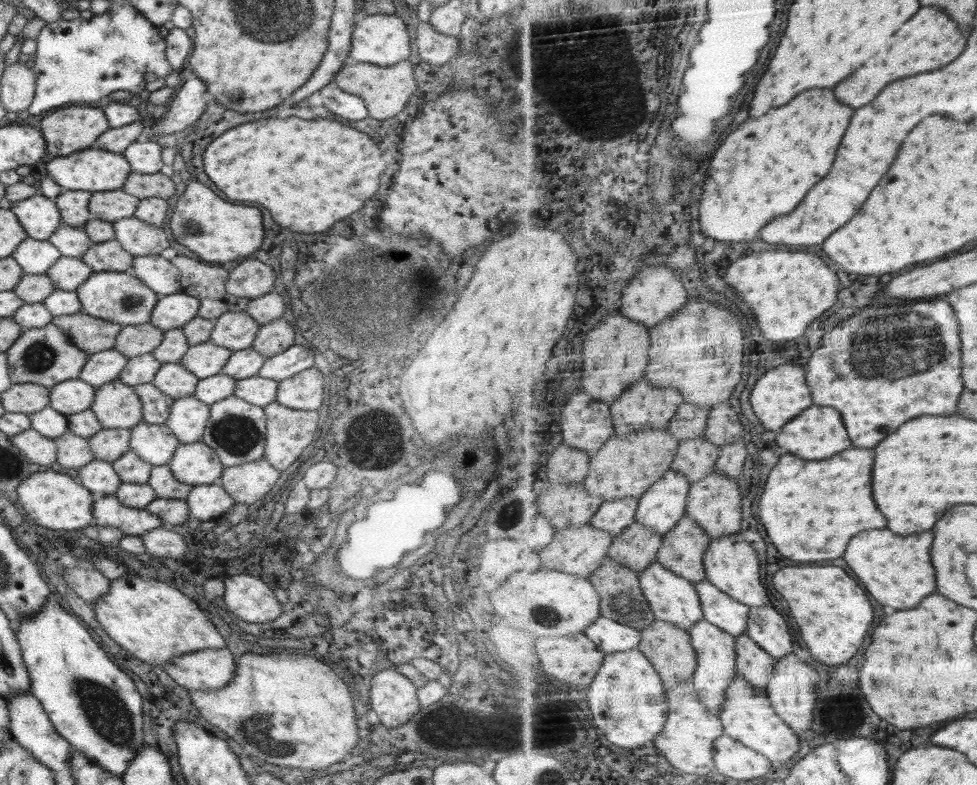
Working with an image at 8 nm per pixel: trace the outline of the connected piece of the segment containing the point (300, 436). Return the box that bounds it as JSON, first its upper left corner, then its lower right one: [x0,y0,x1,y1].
[263,402,318,472]

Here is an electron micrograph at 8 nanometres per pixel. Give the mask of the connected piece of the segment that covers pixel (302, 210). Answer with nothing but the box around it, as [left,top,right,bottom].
[203,115,386,234]

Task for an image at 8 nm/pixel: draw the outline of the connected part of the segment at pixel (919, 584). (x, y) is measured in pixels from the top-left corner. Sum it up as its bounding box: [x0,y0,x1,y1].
[844,530,936,610]

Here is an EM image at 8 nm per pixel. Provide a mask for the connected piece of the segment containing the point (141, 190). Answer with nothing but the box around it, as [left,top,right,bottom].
[121,171,176,201]

